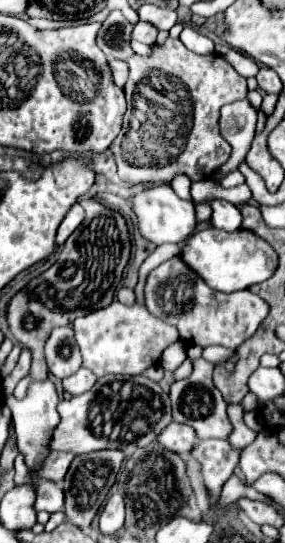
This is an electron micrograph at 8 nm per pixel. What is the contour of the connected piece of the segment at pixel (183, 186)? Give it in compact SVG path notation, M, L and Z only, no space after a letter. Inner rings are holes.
M176 174L174 178L172 178L172 182L170 182L170 186L174 188L174 192L180 196L180 198L184 198L184 200L188 200L188 194L190 194L190 178L186 176L186 174Z

